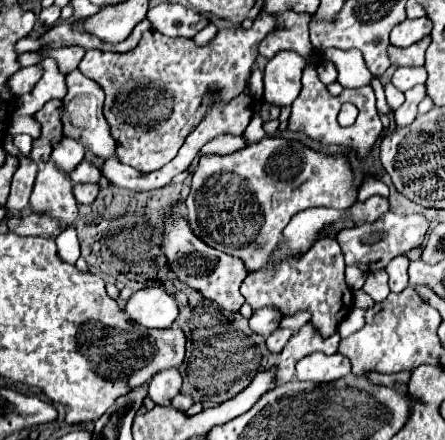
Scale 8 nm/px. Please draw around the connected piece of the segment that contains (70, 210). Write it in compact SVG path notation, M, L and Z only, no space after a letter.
M44 162L38 168L36 184L30 196L30 206L36 212L46 212L56 224L66 228L78 218L78 202L72 194L72 182L54 162Z

